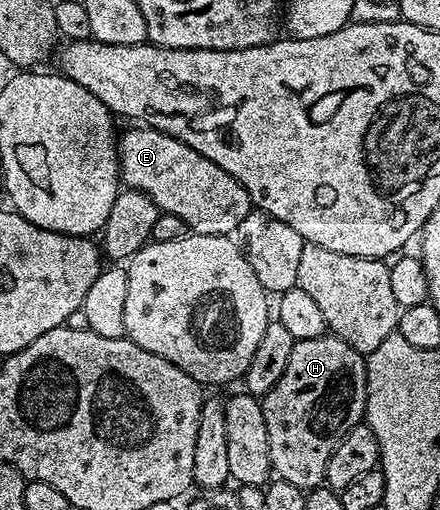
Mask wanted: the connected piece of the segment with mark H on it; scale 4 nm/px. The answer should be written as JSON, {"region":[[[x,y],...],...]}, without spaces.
{"region":[[[334,335],[296,341],[293,355],[289,355],[289,367],[285,367],[285,375],[281,375],[267,396],[262,398],[274,476],[304,491],[320,488],[327,479],[325,467],[329,467],[329,455],[333,455],[339,440],[364,420],[366,402],[367,362],[364,354],[358,353],[349,347],[349,343]]]}

